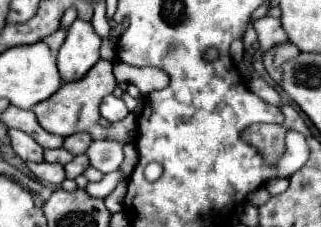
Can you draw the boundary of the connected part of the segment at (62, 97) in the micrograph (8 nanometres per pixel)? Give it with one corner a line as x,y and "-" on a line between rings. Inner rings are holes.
99,59
87,73
85,77
81,77
79,81
71,81
71,83
63,83
61,89
51,95
49,99
37,103
33,107
33,113
37,115
37,121
41,123
43,129
47,129
53,135
61,135
61,137
69,137
73,133
89,133
93,139
112,139
127,145
131,143
131,131
137,127
137,116
134,113
129,113
127,117
117,123
112,123
108,127
103,127
97,123
97,109
99,103
105,95
111,95
115,89
117,81
113,75
113,65
111,61

